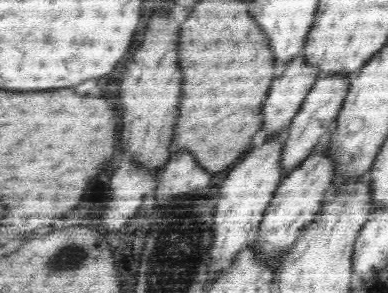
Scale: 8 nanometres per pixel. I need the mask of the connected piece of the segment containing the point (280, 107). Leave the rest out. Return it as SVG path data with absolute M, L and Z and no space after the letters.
M304 49L290 61L290 65L286 65L284 73L270 87L270 101L266 101L266 105L264 105L266 107L264 109L265 123L261 125L262 131L267 135L266 141L270 141L272 137L276 137L282 131L286 131L286 127L290 125L293 118L298 114L301 105L306 99L307 93L312 89L318 78L319 71L305 62L305 55L303 53Z

